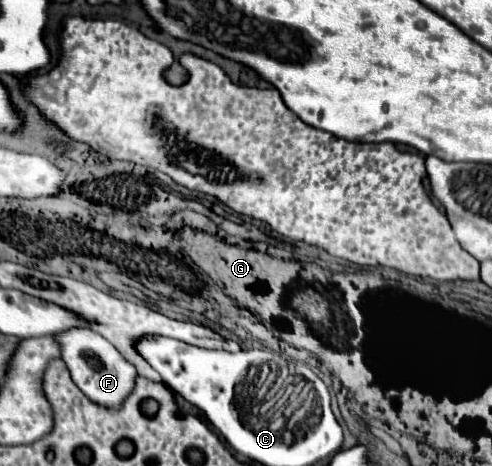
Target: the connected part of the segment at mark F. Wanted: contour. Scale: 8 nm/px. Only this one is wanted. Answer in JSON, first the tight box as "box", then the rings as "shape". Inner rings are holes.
{"box":[55,329,139,409],"shape":[[[71,329],[71,331],[57,333],[55,337],[61,343],[61,353],[63,353],[61,357],[69,367],[75,385],[93,403],[107,409],[121,409],[125,397],[129,397],[129,393],[135,389],[139,377],[137,369],[129,365],[129,361],[125,361],[125,357],[121,357],[121,353],[109,341],[101,339],[101,335],[91,329]]]}

